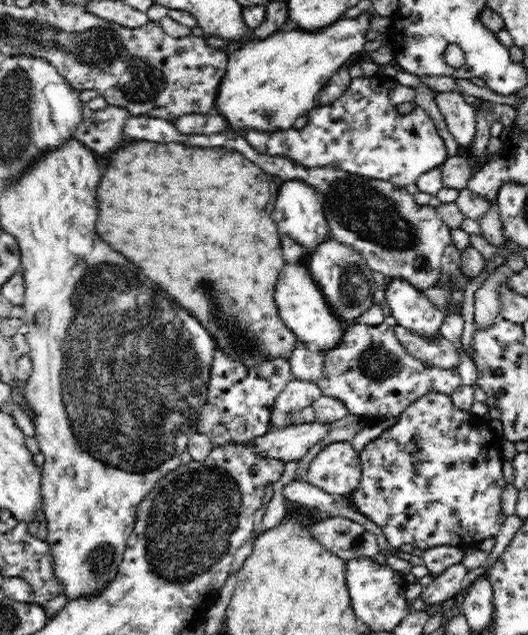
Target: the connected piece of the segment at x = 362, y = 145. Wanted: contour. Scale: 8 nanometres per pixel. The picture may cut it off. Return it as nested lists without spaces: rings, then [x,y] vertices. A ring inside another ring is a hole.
[[[385,74],[352,78],[347,90],[333,104],[315,106],[308,109],[307,124],[301,129],[275,130],[239,130],[239,135],[258,152],[269,156],[287,157],[296,164],[307,167],[333,166],[354,175],[389,181],[403,189],[407,184],[416,184],[416,180],[428,170],[441,167],[447,161],[448,154],[443,139],[437,133],[433,120],[421,106],[414,103],[415,89],[403,86],[396,78]]]

